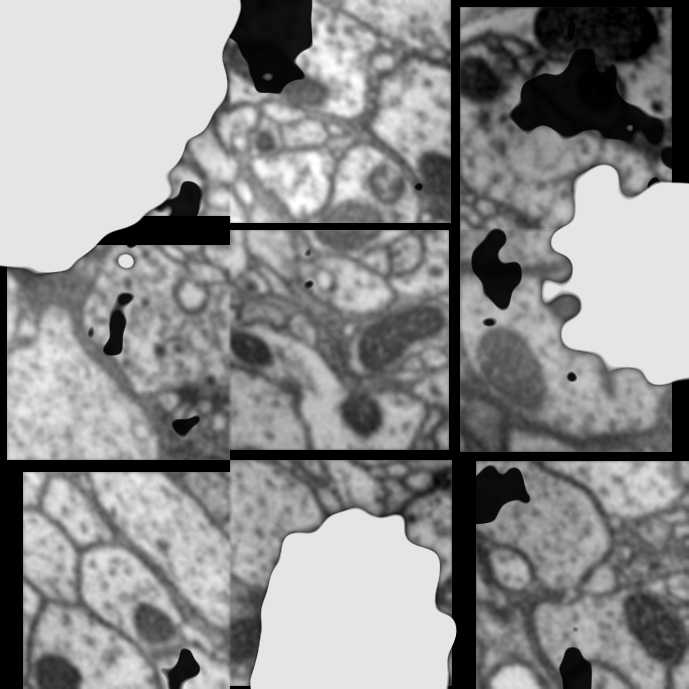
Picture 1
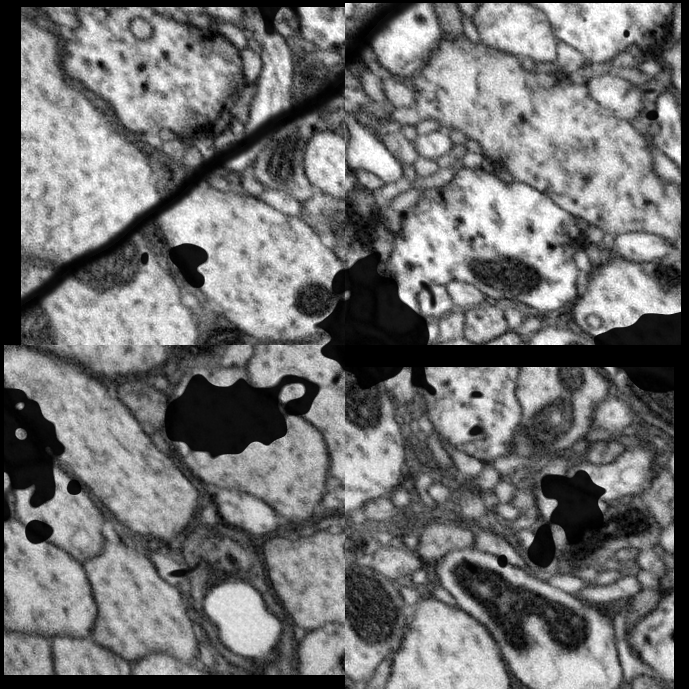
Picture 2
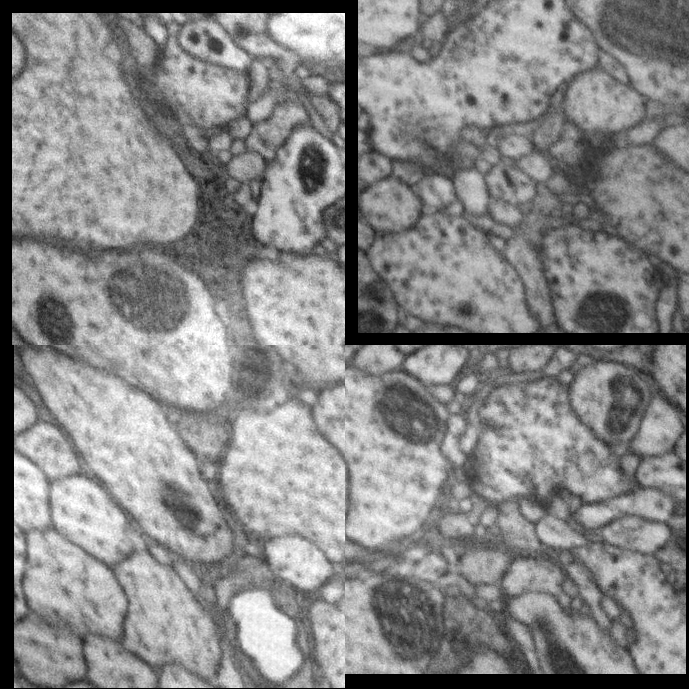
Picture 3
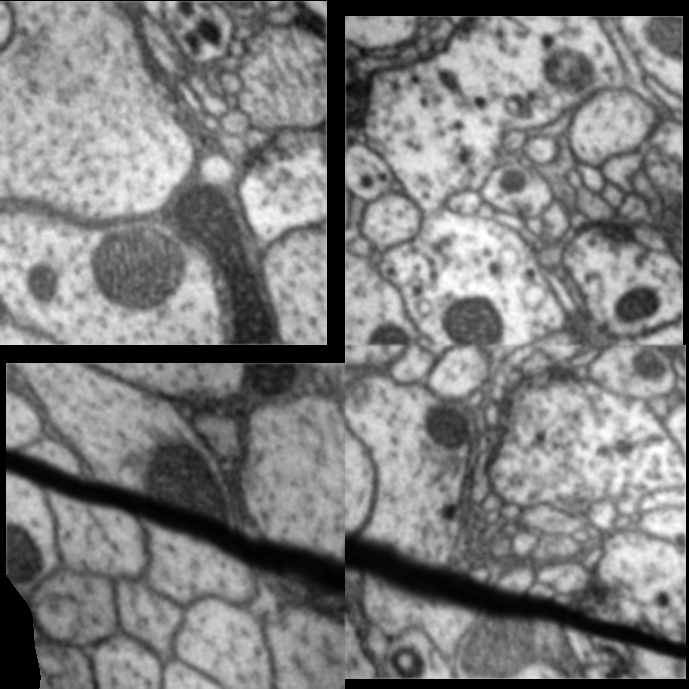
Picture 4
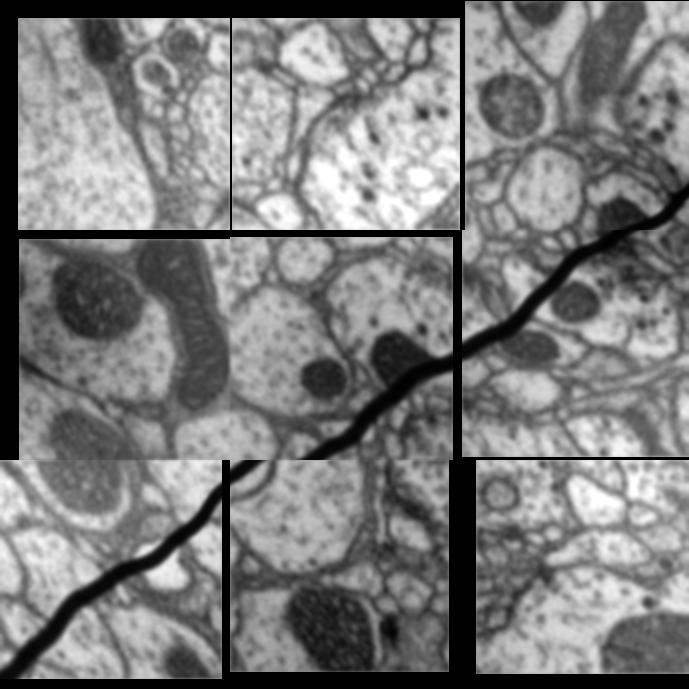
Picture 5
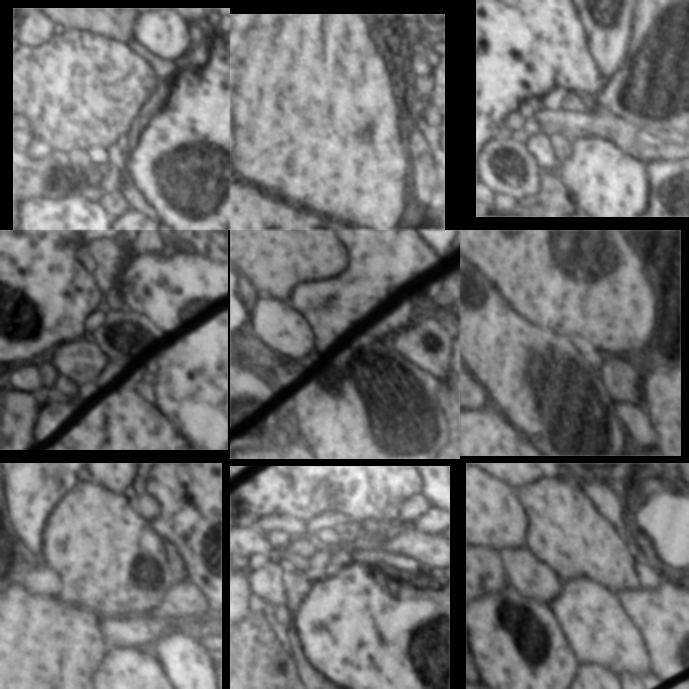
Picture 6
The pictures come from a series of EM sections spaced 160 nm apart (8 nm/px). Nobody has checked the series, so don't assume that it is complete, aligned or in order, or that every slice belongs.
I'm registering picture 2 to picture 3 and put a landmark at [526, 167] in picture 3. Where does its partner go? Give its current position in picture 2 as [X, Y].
[443, 122]

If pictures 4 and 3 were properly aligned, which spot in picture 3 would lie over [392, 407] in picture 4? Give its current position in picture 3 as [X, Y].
[365, 401]

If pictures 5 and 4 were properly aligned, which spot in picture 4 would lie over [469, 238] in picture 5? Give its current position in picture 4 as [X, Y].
[535, 201]

